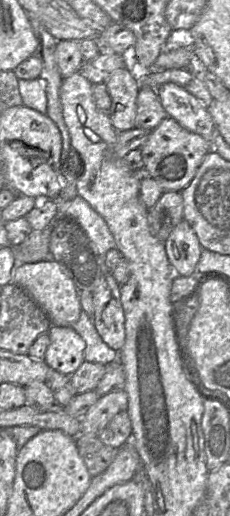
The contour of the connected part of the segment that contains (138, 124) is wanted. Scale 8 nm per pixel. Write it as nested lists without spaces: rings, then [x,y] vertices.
[[[141,86],[137,95],[135,128],[153,131],[167,114],[155,89]]]

